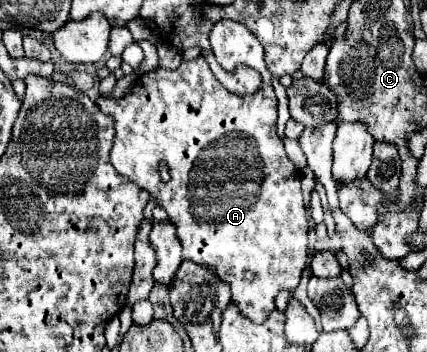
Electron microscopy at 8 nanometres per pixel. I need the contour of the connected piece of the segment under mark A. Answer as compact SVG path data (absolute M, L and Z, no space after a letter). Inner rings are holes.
M225 19L225 21L219 21L213 31L211 31L211 47L213 47L213 53L219 61L221 67L225 69L235 69L239 63L243 65L249 65L253 69L257 70L261 79L263 79L263 85L257 93L253 95L233 95L231 91L225 91L225 87L221 87L221 83L217 83L215 75L209 71L209 65L205 63L205 59L197 57L193 61L183 61L177 69L173 71L167 71L167 69L155 69L151 73L145 73L141 75L137 81L135 81L135 87L131 89L129 95L121 97L121 99L103 99L99 97L97 99L97 107L105 113L105 115L111 115L115 119L115 143L113 143L113 149L111 149L111 163L113 167L127 179L131 179L133 183L137 183L139 187L147 189L157 201L159 205L169 213L169 219L175 223L177 227L177 237L183 245L183 259L191 259L191 261L197 261L197 265L203 265L203 267L209 267L213 269L213 273L217 277L221 277L221 281L225 281L229 287L231 287L231 301L241 309L241 313L245 317L249 317L253 323L261 325L267 321L269 313L275 309L275 295L281 291L281 289L287 289L287 291L293 291L297 285L299 285L299 279L301 279L301 271L305 267L305 261L307 261L307 217L305 217L305 203L303 203L303 193L301 193L301 173L297 171L297 167L289 161L289 157L285 155L285 149L283 149L283 141L281 137L277 135L277 97L275 97L275 91L271 87L271 73L266 67L263 61L264 49L261 43L241 25L241 23L235 23L231 19ZM161 163L167 165L167 171L171 175L171 179L167 183L163 183L159 177L157 177L157 171L161 167Z

